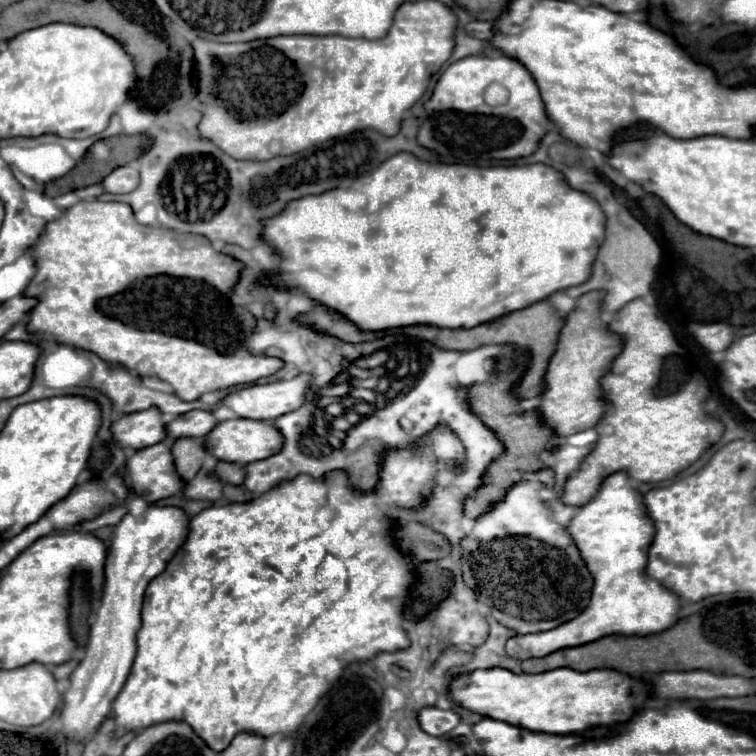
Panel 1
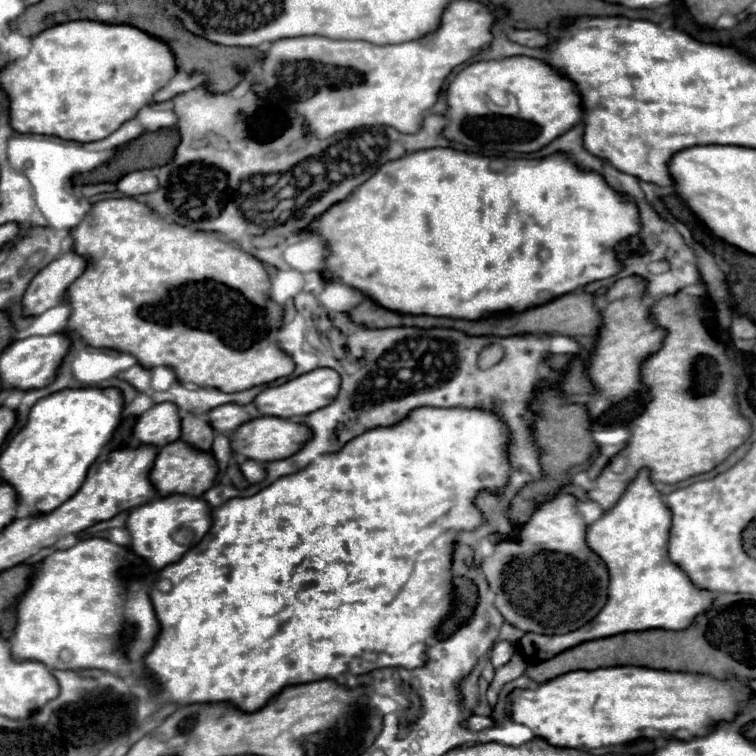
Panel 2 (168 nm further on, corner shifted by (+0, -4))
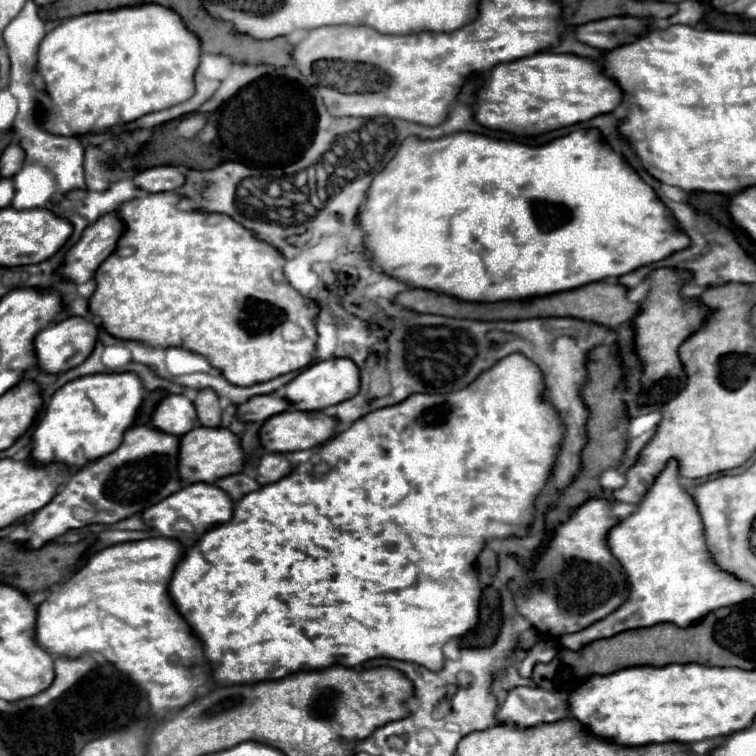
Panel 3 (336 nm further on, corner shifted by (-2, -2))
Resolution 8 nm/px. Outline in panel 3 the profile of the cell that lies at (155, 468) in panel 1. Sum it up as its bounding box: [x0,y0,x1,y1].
[178,426,244,484]

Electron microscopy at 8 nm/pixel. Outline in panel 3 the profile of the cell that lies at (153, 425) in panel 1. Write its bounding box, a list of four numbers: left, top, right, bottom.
[152,394,196,436]

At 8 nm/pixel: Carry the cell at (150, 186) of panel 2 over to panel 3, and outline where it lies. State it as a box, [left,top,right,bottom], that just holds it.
[134,166,186,192]

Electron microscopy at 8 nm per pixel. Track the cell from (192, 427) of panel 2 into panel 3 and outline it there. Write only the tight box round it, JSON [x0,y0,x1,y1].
[194,390,220,428]

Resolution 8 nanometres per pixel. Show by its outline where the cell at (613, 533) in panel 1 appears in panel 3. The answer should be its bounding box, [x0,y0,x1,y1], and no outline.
[558,460,754,650]

